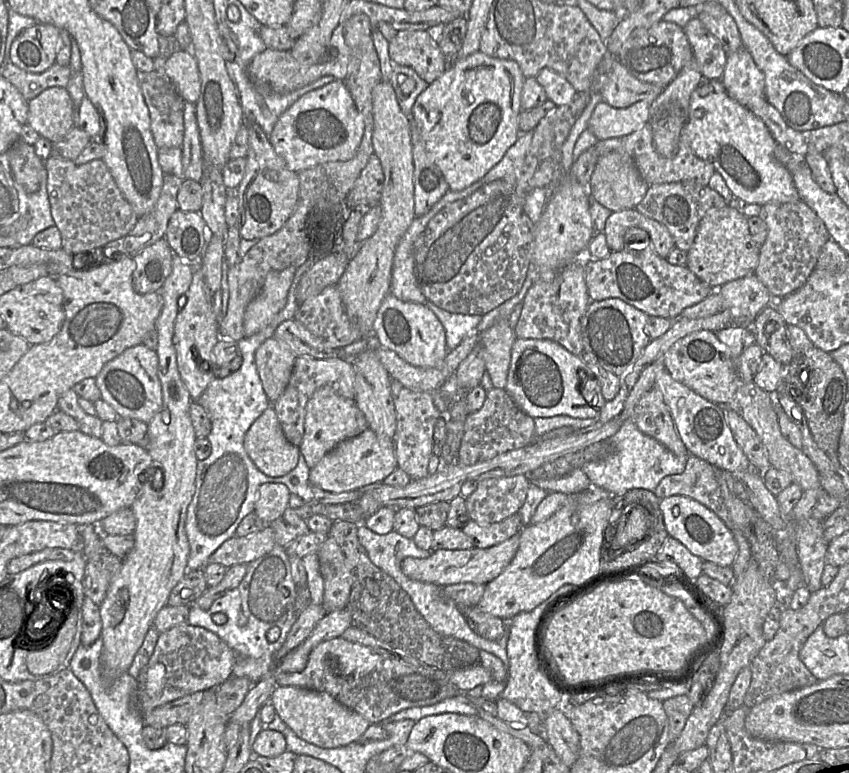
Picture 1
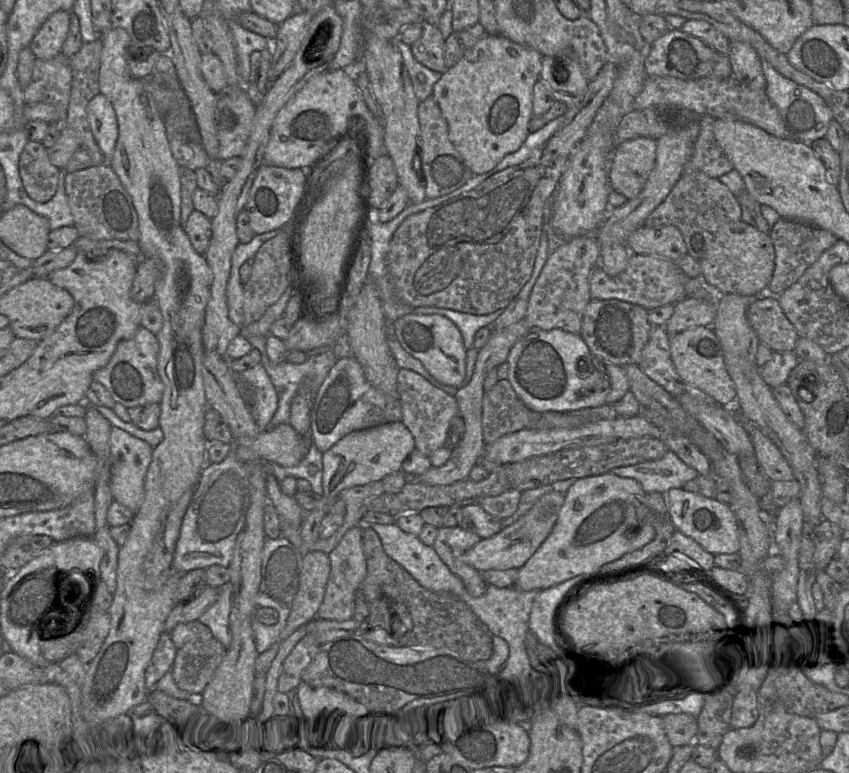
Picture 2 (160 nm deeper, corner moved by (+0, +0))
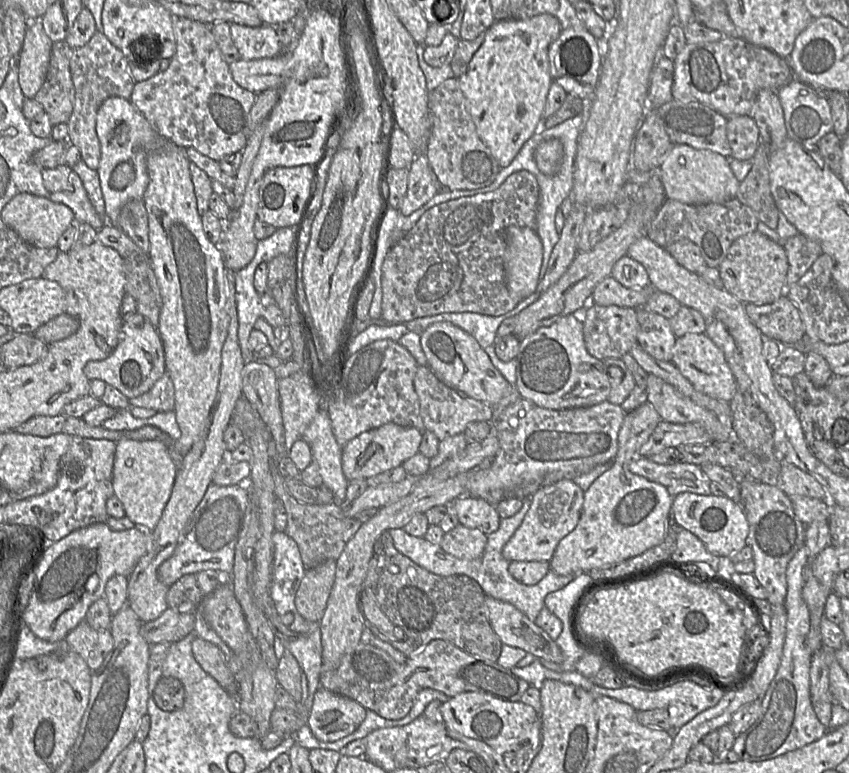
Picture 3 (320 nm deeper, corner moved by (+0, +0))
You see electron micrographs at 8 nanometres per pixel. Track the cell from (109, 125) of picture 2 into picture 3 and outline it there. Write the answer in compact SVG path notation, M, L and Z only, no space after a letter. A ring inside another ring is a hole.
M113 96L107 98L97 112L96 118L96 132L99 138L100 147L101 147L101 156L100 163L97 169L101 190L105 203L105 211L106 211L106 223L116 224L116 220L120 213L121 208L131 200L142 200L144 197L144 193L147 189L149 183L149 175L147 170L147 155L164 146L166 143L172 143L162 137L157 131L155 131L147 119L134 107L130 100L124 99L119 96ZM121 162L129 162L134 166L135 169L135 179L131 184L126 186L122 190L114 189L110 185L110 178L115 167Z

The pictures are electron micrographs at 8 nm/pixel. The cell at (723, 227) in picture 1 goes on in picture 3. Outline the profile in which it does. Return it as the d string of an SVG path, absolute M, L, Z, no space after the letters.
M758 231L737 238L718 268L723 288L744 304L771 304L785 295L788 259L781 244Z

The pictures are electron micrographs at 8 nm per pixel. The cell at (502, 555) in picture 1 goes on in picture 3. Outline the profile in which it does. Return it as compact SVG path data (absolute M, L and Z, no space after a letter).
M562 479L552 485L541 487L531 496L531 506L521 525L504 545L503 557L509 562L550 561L560 540L578 524L584 492L570 479Z

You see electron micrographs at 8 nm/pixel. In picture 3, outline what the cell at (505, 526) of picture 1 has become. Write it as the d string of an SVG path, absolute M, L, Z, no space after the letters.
M463 495L450 504L457 514L459 524L477 528L486 535L495 532L500 525L500 516L495 506L471 495Z

